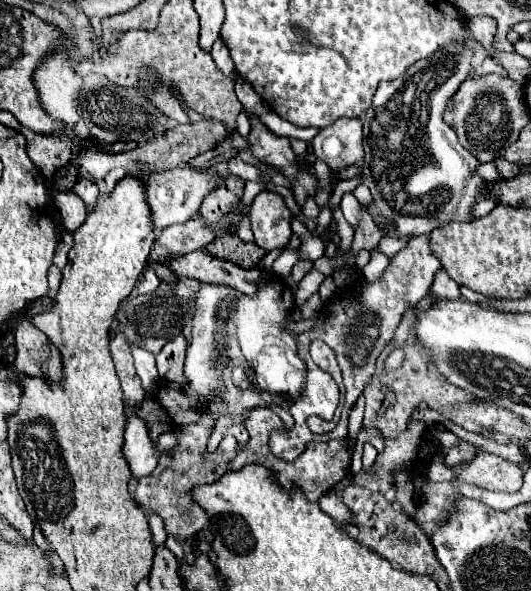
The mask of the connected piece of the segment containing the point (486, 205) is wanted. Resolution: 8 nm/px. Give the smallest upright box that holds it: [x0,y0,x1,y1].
[471,198,497,218]

